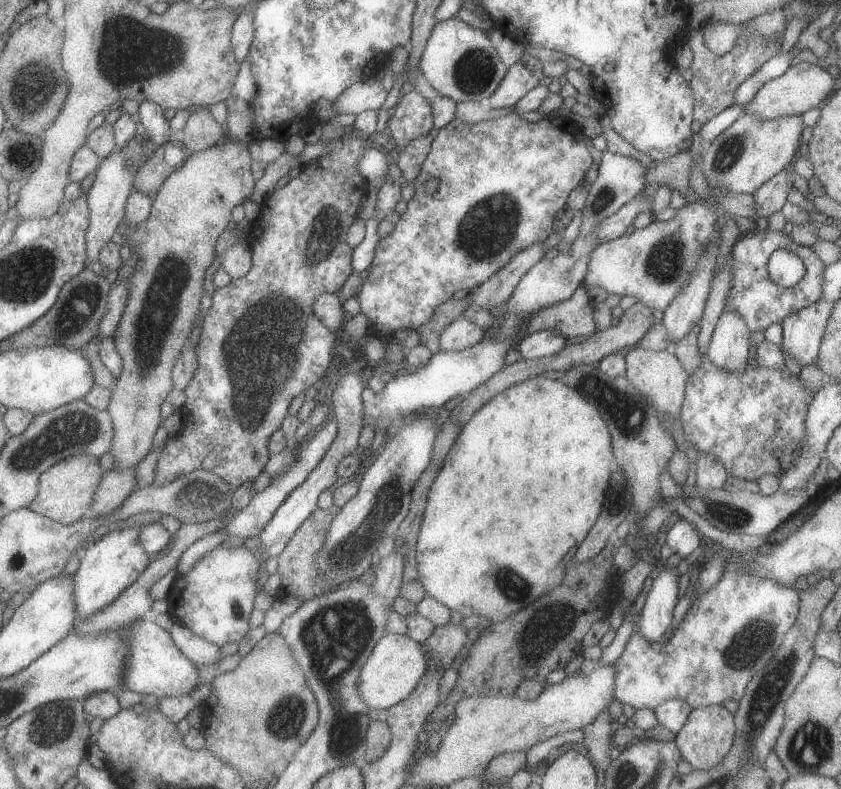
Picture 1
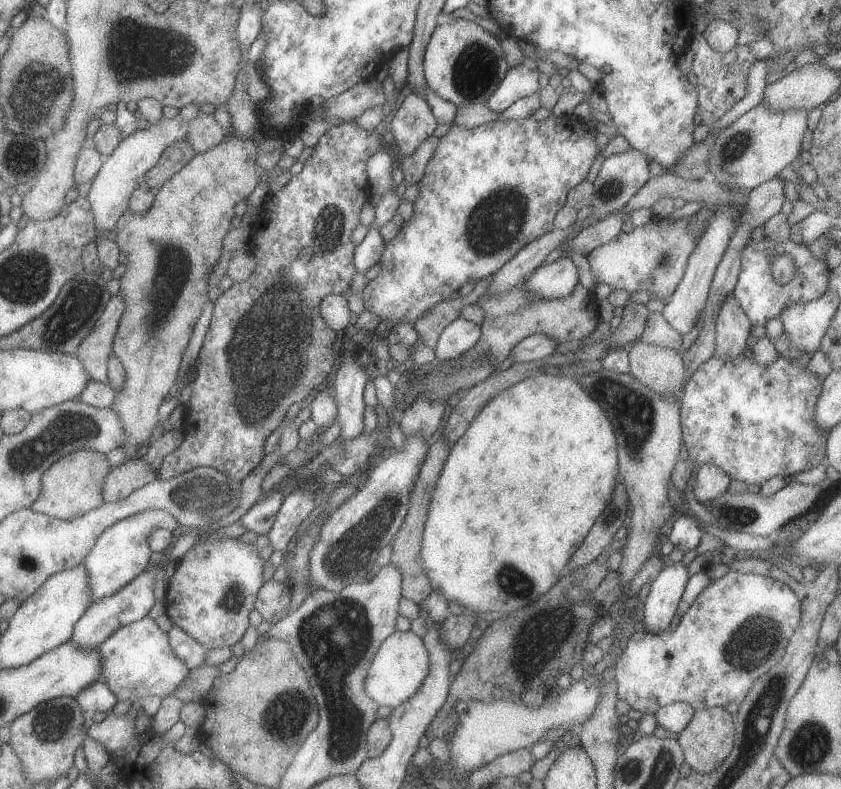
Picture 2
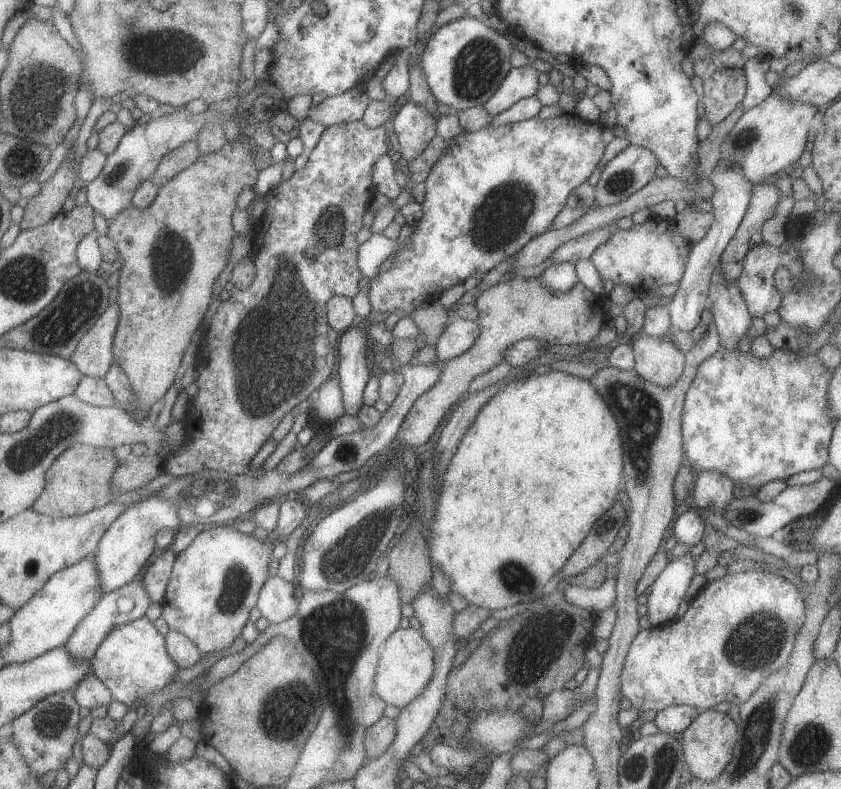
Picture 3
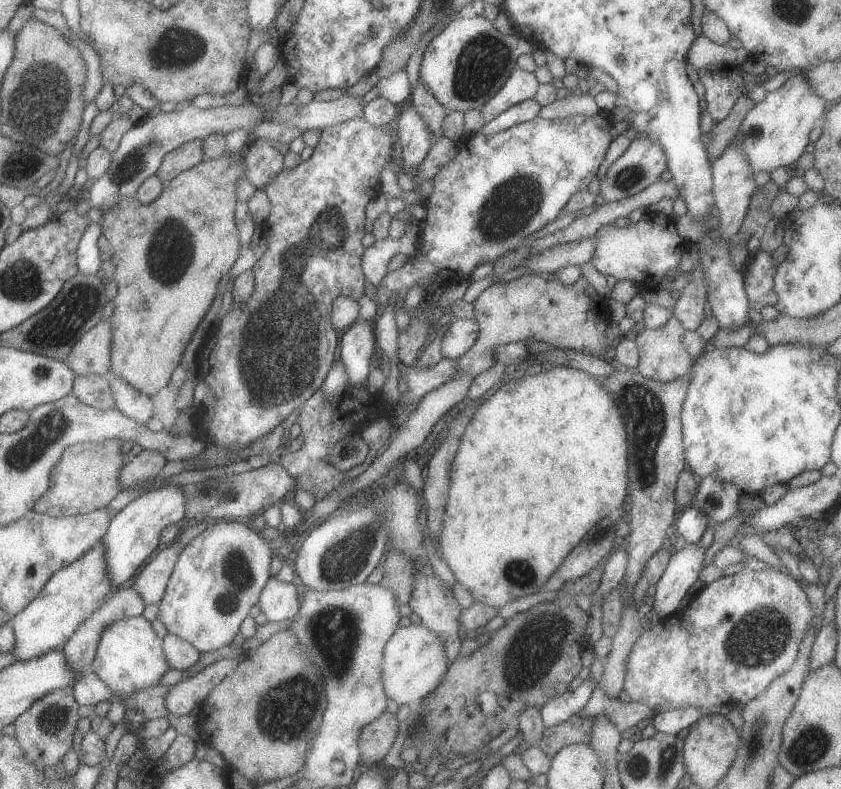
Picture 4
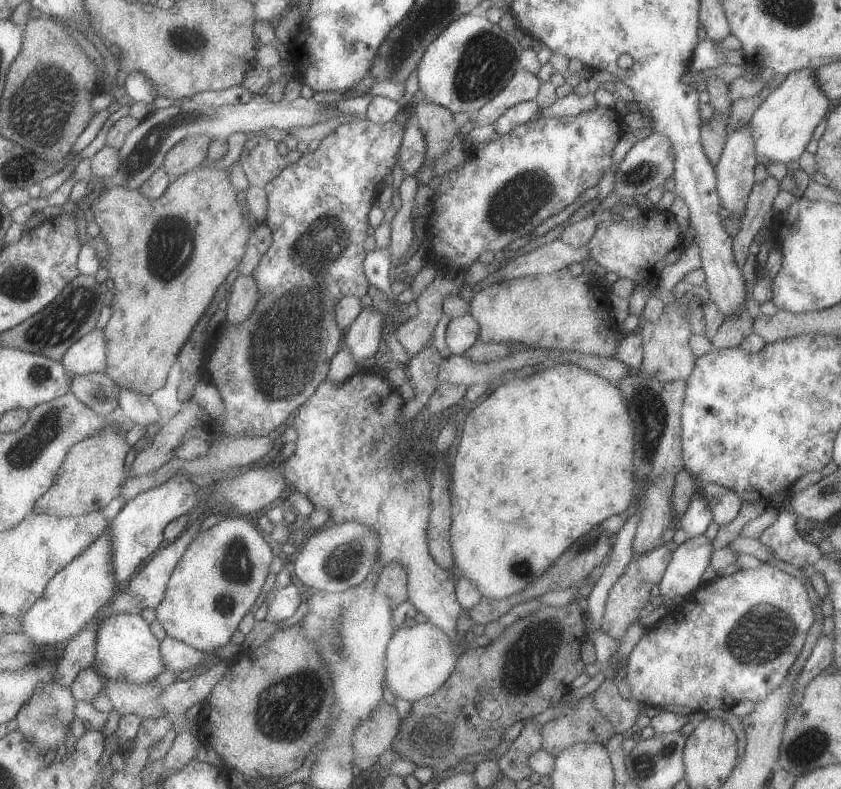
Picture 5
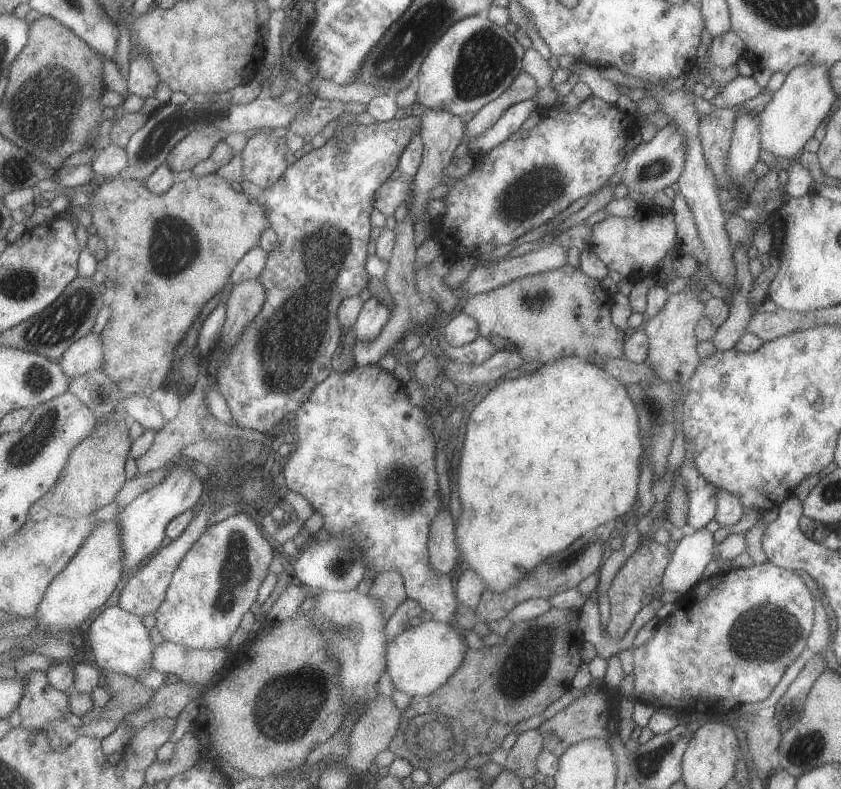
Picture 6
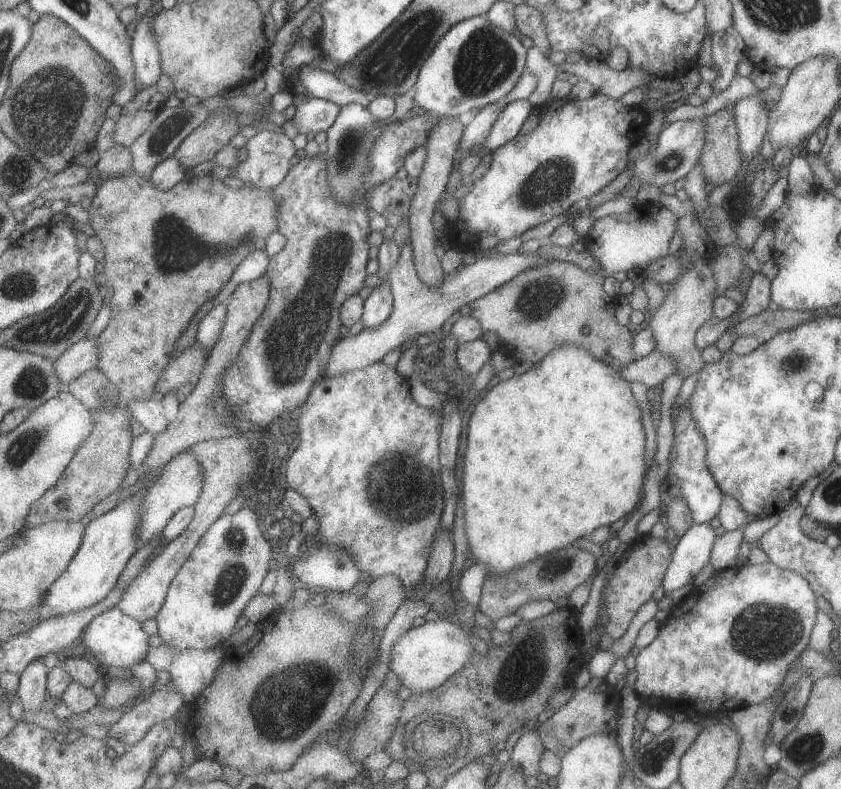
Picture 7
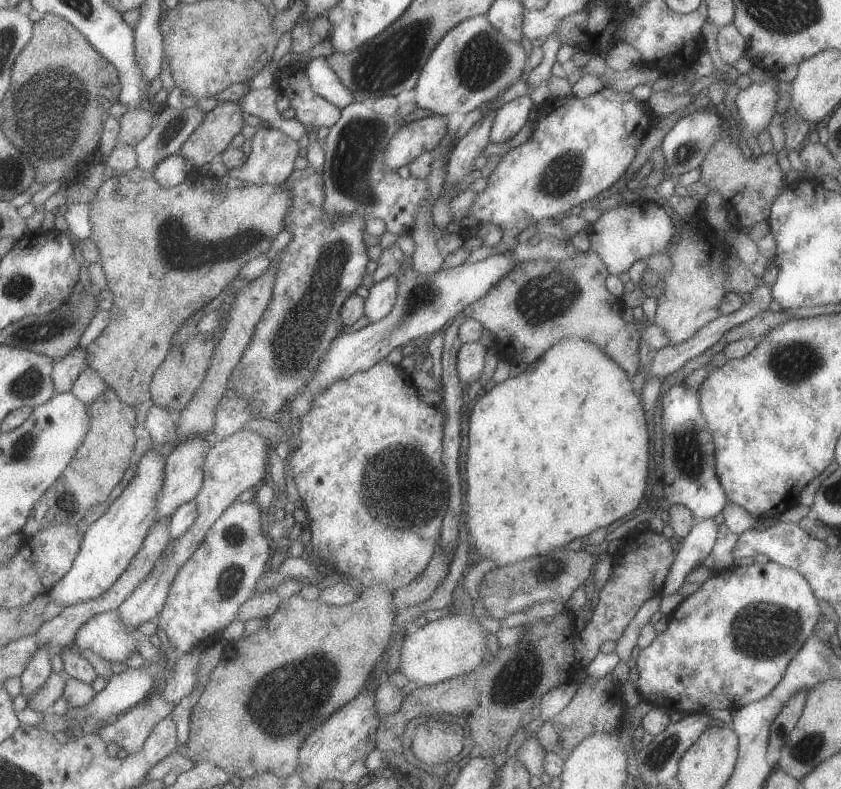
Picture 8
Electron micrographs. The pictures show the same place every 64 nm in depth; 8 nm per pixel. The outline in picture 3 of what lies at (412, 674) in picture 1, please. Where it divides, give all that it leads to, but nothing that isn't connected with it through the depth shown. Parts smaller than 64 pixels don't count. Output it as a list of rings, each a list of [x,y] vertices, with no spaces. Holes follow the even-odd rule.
[[[401,628],[383,651],[381,664],[375,681],[376,695],[388,705],[408,707],[426,691],[436,675],[436,652],[425,633],[416,628]]]

